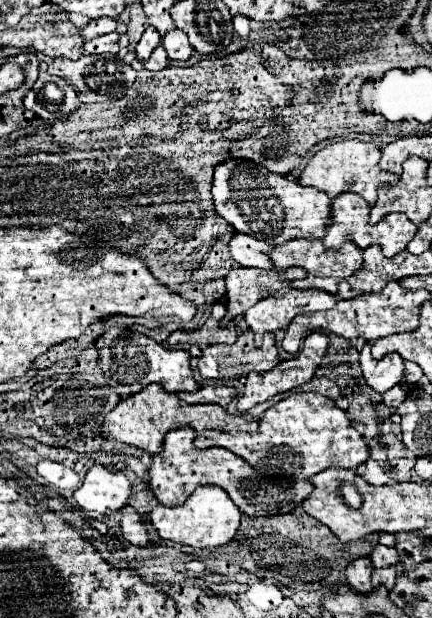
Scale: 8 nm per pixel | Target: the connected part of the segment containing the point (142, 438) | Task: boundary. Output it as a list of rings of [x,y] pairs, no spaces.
[[[159,384],[147,385],[143,391],[135,393],[129,399],[119,401],[119,405],[105,417],[103,423],[103,437],[105,439],[115,439],[127,445],[135,445],[149,455],[161,453],[163,451],[163,437],[171,429],[179,427],[191,427],[197,433],[203,433],[207,429],[217,429],[217,431],[241,431],[245,429],[243,417],[229,415],[225,409],[219,405],[189,405],[181,401],[175,393],[167,393]]]

